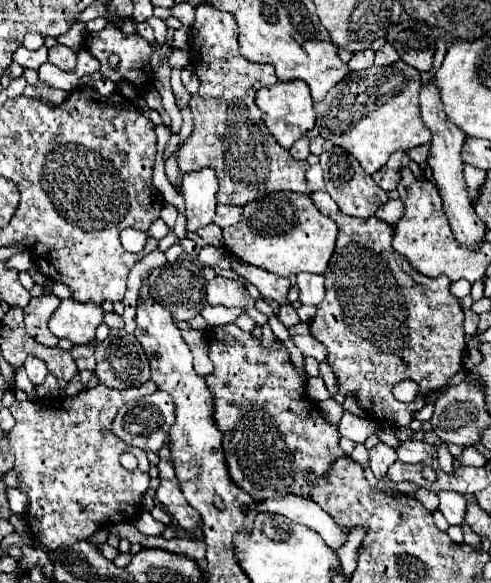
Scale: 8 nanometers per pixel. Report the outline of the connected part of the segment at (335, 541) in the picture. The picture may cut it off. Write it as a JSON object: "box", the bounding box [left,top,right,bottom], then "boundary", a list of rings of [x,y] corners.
{"box":[257,494,345,550],"boundary":[[[285,494],[283,498],[261,500],[261,502],[257,502],[257,510],[287,516],[289,520],[293,520],[297,524],[305,524],[311,530],[317,530],[321,534],[321,538],[327,542],[327,546],[331,546],[333,550],[339,550],[345,540],[343,530],[339,526],[335,526],[333,518],[327,512],[323,512],[315,502],[311,502],[303,496]]]}

